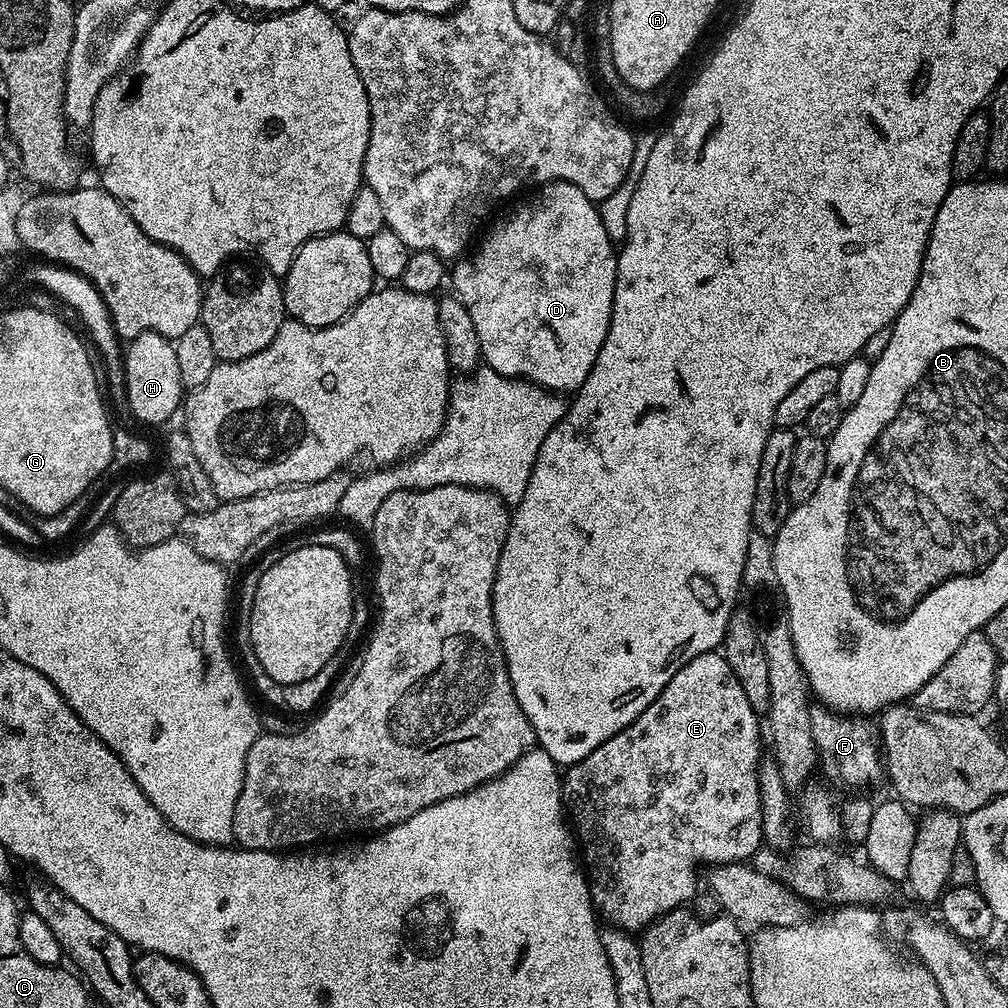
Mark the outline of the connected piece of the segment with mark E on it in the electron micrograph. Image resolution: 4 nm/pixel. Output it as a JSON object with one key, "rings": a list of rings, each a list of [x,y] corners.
{"rings":[[[713,650],[702,654],[701,656],[695,656],[690,662],[686,662],[686,666],[682,666],[682,670],[678,670],[678,674],[674,674],[674,678],[670,678],[670,682],[662,690],[662,694],[658,694],[658,698],[650,705],[646,710],[642,710],[642,714],[634,722],[630,722],[630,726],[626,726],[618,734],[614,734],[606,742],[602,742],[602,746],[598,746],[598,750],[594,750],[586,758],[579,760],[577,764],[571,765],[563,773],[562,776],[562,795],[564,798],[564,807],[567,815],[570,817],[571,827],[574,829],[575,839],[578,841],[579,847],[582,849],[582,860],[586,865],[586,876],[590,881],[590,895],[592,903],[601,913],[605,912],[609,916],[611,923],[615,927],[629,933],[640,934],[644,929],[652,923],[653,920],[657,920],[660,916],[665,916],[667,912],[671,912],[674,908],[687,905],[688,899],[696,892],[696,867],[699,864],[708,864],[707,866],[719,866],[722,864],[734,864],[737,862],[747,861],[756,852],[756,849],[761,847],[762,834],[763,834],[763,816],[760,813],[760,788],[761,777],[756,777],[756,763],[760,760],[760,732],[762,736],[762,724],[758,721],[758,714],[750,706],[750,702],[746,702],[746,694],[742,694],[742,686],[738,686],[738,678],[734,678],[734,674],[730,670],[730,666],[725,662],[723,655],[719,651]]]}

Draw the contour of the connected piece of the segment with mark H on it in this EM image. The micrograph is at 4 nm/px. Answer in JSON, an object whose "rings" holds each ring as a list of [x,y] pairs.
{"rings":[[[143,332],[127,345],[122,356],[122,387],[128,391],[128,408],[144,424],[164,424],[182,408],[186,389],[180,383],[176,345],[161,332]]]}

